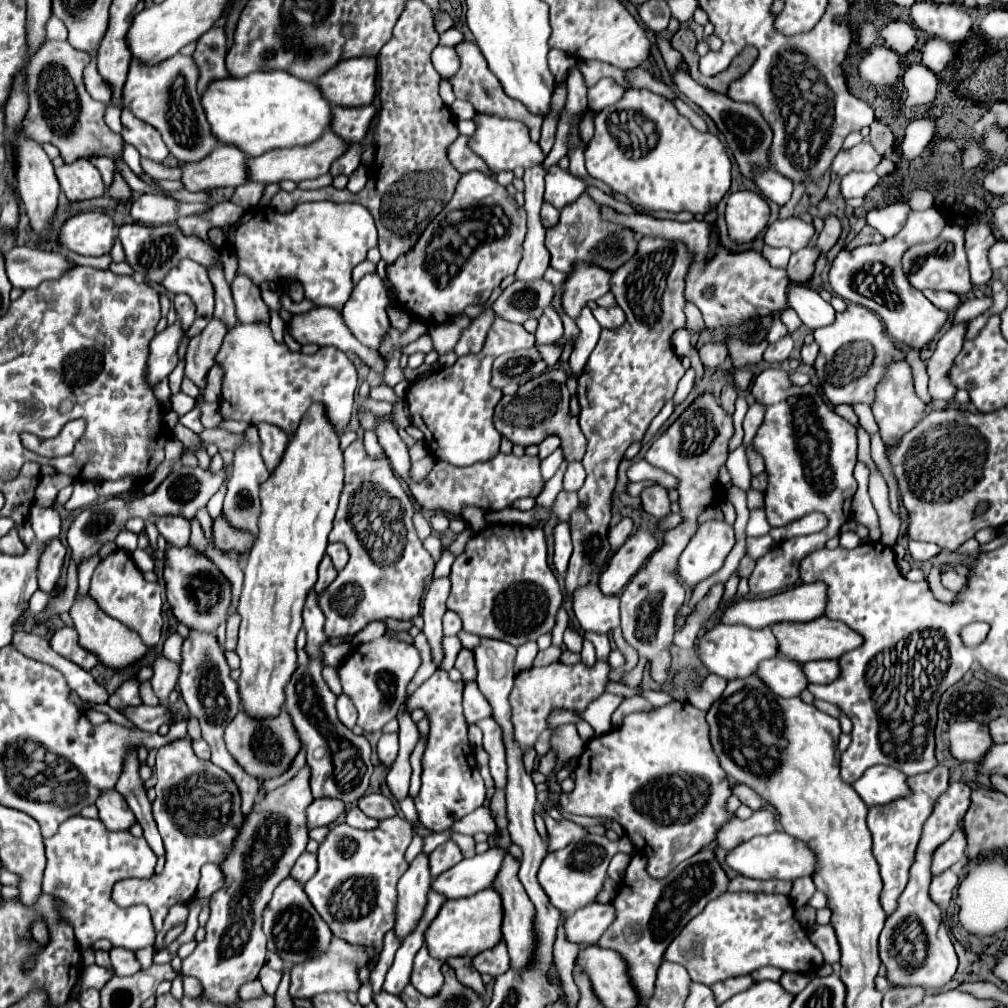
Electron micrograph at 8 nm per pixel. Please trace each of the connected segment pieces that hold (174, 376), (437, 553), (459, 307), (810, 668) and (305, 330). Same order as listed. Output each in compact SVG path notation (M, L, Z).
M184 358L180 360L180 364L178 364L178 366L172 370L172 374L170 374L170 390L172 390L172 394L180 392L182 376L184 376Z
M431 535L423 541L423 546L428 552L430 552L434 558L435 563L437 563L441 557L442 549L439 538Z
M468 172L458 182L454 198L444 206L444 210L426 226L414 248L402 254L396 262L386 266L388 280L392 284L392 300L400 304L414 320L432 326L442 324L452 316L462 314L468 306L486 304L496 286L516 272L522 260L522 244L528 230L526 210L516 204L516 200L506 192L502 184L482 172Z
M816 660L810 664L804 664L804 674L808 682L816 684L830 684L840 676L840 662L838 660Z
M328 306L314 308L306 314L294 316L290 320L290 334L300 344L316 342L318 346L334 346L334 348L340 348L342 352L352 352L368 368L372 368L378 374L380 374L380 370L384 370L384 366L382 366L384 360L380 356L374 358L374 350L360 344L352 336L342 314L336 312L334 308L328 308Z

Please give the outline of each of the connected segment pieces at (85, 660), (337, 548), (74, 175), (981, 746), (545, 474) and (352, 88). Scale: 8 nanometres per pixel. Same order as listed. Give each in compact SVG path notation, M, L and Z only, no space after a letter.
M64 626L64 628L56 630L54 636L50 638L50 646L52 646L60 656L72 660L74 664L78 664L78 666L84 668L84 670L92 670L92 668L98 664L98 660L96 660L94 654L90 654L90 652L86 652L86 650L82 650L82 648L78 646L78 634L76 634L74 628L66 628L66 626Z
M336 542L336 544L328 544L326 554L332 558L332 562L334 562L336 570L342 570L342 568L346 566L346 562L348 562L346 546L344 546L344 544L340 544L340 542Z
M76 160L74 164L64 164L56 168L60 188L64 196L72 202L100 198L106 192L106 184L94 164L88 160Z
M966 720L966 722L956 722L950 726L948 744L956 760L980 762L986 756L986 752L990 752L990 748L994 746L994 740L986 724Z
M558 448L556 452L552 452L546 460L542 460L542 466L540 466L542 477L547 480L550 479L560 468L564 456L562 456L562 450Z
M362 56L358 60L342 60L338 68L332 68L330 72L326 72L326 76L322 76L322 80L318 80L318 86L322 88L326 100L338 106L352 108L352 106L372 104L376 98L376 58Z

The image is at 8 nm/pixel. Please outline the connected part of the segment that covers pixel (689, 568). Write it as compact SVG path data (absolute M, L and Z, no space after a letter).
M704 522L680 556L680 578L694 590L696 584L710 578L724 566L734 546L734 530L726 522Z

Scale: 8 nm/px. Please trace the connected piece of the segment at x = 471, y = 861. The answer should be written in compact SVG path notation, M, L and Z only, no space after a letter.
M494 846L480 856L476 854L472 858L464 858L454 868L432 880L432 888L450 900L472 896L484 888L490 888L502 868L506 852L506 848Z

